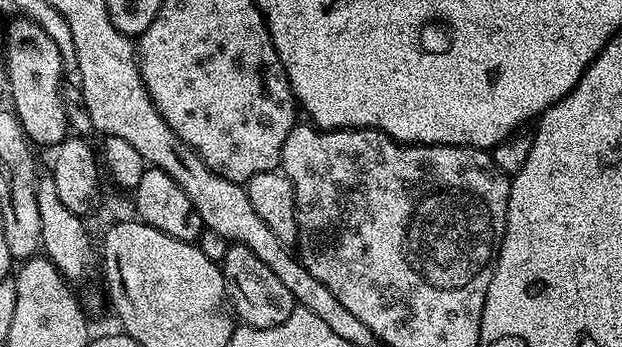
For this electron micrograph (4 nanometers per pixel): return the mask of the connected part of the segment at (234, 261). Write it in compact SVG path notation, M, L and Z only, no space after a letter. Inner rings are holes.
M229 243L222 271L224 285L228 287L228 299L235 315L247 327L273 328L286 322L286 318L290 318L292 311L298 307L296 299L291 296L281 279L244 244Z

